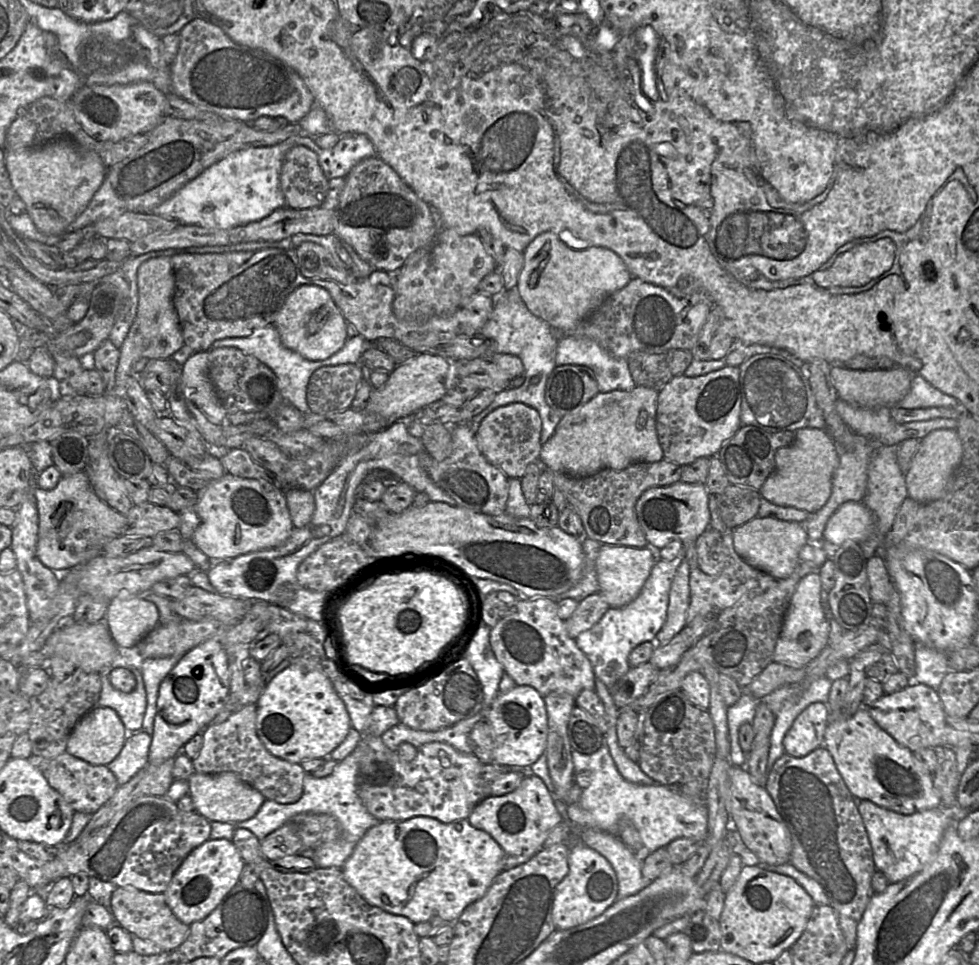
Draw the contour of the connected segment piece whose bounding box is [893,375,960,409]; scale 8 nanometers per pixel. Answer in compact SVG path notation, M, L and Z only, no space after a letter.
M914 375L910 391L893 407L905 409L952 407L960 409L960 403L955 397L940 391L923 377Z

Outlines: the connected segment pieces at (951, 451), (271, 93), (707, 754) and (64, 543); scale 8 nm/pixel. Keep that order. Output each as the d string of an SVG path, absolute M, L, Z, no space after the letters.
M937 429L920 440L910 468L905 476L908 497L919 503L927 503L942 498L947 485L961 463L963 447L957 429Z
M196 17L178 33L180 44L170 65L172 93L196 106L227 119L253 123L261 116L283 117L298 123L316 105L316 100L301 76L289 65L267 52L237 44L216 24Z
M680 688L662 694L645 712L638 765L654 783L707 783L715 756L714 725L708 710L693 705Z
M85 471L62 476L52 490L35 487L34 497L38 511L37 557L58 574L102 554L110 540L123 535L126 516L96 495Z

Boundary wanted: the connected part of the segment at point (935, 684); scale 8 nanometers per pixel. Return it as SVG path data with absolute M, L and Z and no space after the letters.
M923 644L915 645L916 671L912 682L924 684L935 690L938 690L945 675L951 672L951 668L949 666L949 659L947 658L946 653L951 652L937 651Z

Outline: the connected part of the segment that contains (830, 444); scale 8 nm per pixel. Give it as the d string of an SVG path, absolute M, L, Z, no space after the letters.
M798 429L793 443L776 451L775 469L764 482L759 494L778 506L815 513L826 504L831 495L832 480L838 466L837 445L825 429Z

